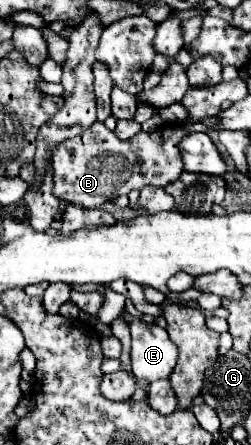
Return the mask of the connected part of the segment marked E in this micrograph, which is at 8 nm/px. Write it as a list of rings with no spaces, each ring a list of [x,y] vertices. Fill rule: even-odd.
[[[127,312],[125,320],[131,328],[131,364],[133,374],[139,380],[155,382],[169,378],[177,364],[177,346],[169,340],[167,330],[159,326],[149,326],[141,318]]]

